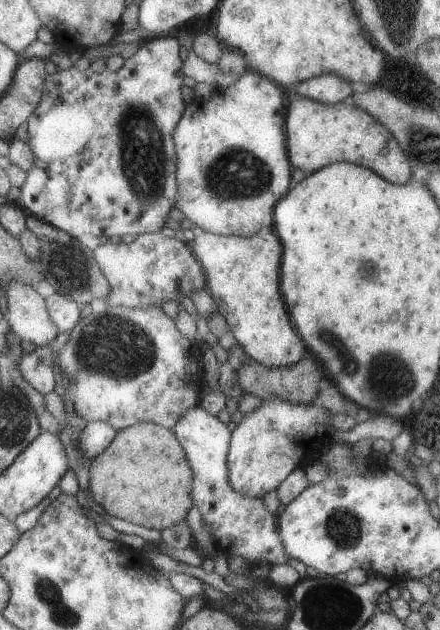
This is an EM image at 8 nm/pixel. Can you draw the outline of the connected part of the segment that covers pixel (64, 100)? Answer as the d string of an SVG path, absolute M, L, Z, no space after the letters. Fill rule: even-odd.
M159 35L156 38L144 40L137 53L125 60L124 65L117 72L107 68L102 73L79 70L71 65L66 70L59 70L54 74L46 74L42 98L35 111L28 117L28 135L31 149L36 155L34 166L27 172L25 183L20 187L21 199L18 204L32 216L38 217L57 229L67 232L72 238L91 234L110 238L113 235L122 237L126 233L137 237L141 234L152 234L167 229L166 223L169 212L177 201L178 181L176 176L177 154L174 142L174 131L185 111L185 101L181 94L183 87L183 62L181 61L181 44L177 37Z

